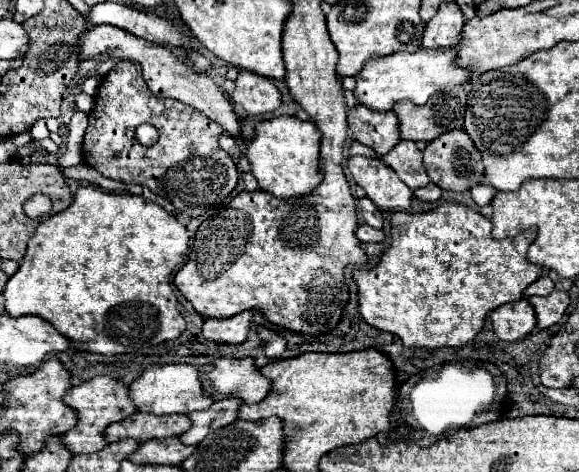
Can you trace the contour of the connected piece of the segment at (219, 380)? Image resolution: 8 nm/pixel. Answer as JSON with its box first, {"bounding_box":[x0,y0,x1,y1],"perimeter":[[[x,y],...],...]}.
{"bounding_box":[200,358,270,404],"perimeter":[[[216,358],[200,366],[200,382],[216,400],[238,396],[246,404],[256,404],[268,396],[270,378],[260,374],[256,358]]]}

